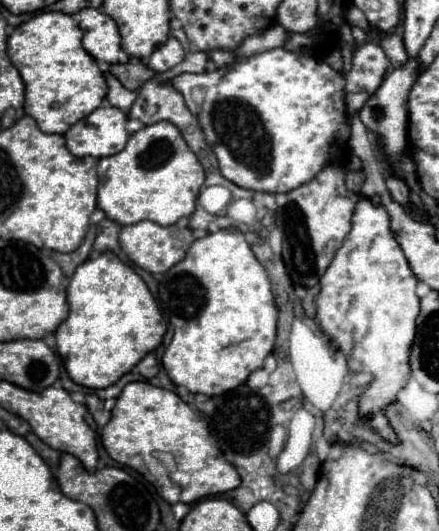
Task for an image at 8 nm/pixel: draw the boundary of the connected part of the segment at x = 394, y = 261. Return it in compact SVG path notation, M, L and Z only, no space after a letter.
M369 199L357 203L353 213L353 227L345 237L341 249L335 253L319 285L321 291L317 295L317 317L315 317L319 329L347 357L349 371L371 375L371 383L363 389L359 397L359 415L365 417L367 425L373 431L377 431L385 441L397 445L399 437L389 423L385 407L389 407L397 399L397 393L407 385L411 375L409 353L411 343L415 343L415 319L419 315L419 297L415 295L417 277L413 275L399 243L395 241L389 229L389 215L381 205L375 207Z

